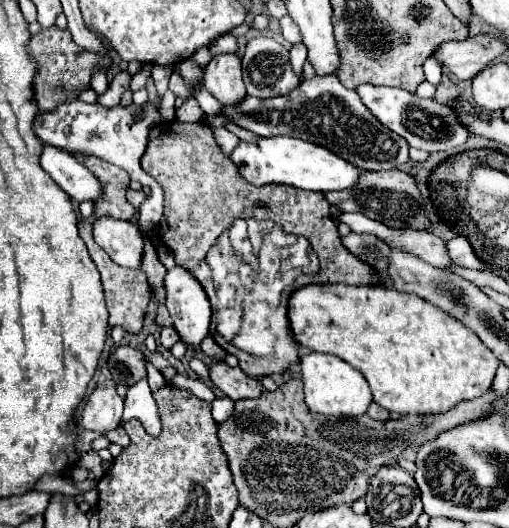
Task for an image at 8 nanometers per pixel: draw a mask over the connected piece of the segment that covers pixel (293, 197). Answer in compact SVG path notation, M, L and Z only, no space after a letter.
M168 121L154 125L140 163L142 169L164 189L164 217L160 221L162 241L172 249L176 265L190 271L192 277L204 287L204 293L212 306L218 299L212 287L210 269L204 259L208 249L216 243L218 235L230 229L236 217L272 219L286 233L304 235L320 259L320 271L312 277L306 277L308 285L376 285L380 279L380 273L374 267L360 261L342 245L324 193L306 193L304 189L292 189L290 185L256 187L244 181L232 159L216 145L216 137L206 123Z

